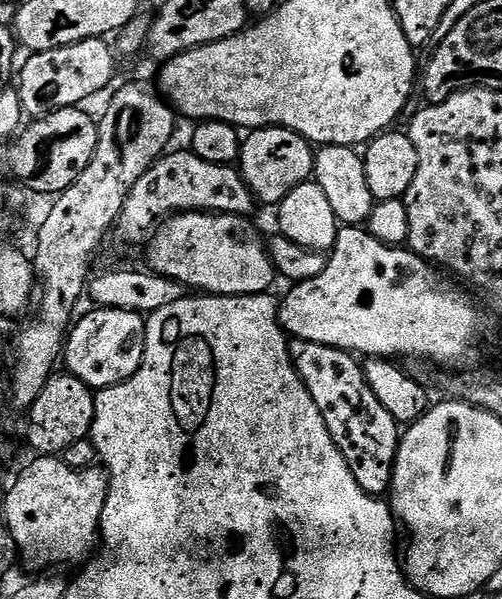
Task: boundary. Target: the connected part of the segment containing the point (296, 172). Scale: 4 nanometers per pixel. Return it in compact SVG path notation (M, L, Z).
M266 126L264 130L252 130L242 139L237 169L242 174L251 193L260 203L271 208L303 182L312 181L315 173L316 151L312 143L306 142L297 132L280 126Z

